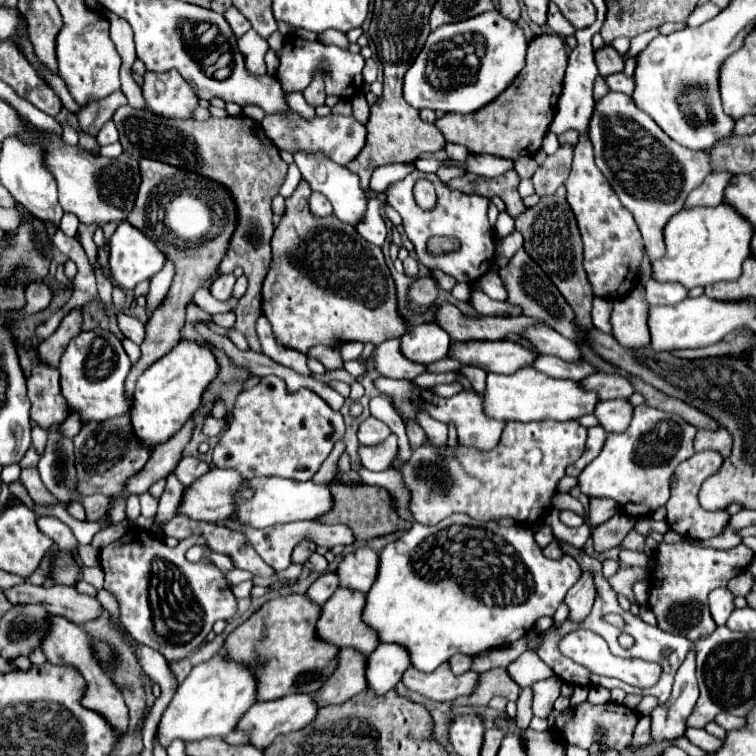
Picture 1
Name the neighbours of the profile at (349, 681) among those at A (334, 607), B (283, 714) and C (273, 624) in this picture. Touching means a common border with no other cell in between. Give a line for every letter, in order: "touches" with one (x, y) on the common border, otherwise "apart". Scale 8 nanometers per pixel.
A: touches (355, 648)
B: touches (315, 700)
C: touches (332, 673)

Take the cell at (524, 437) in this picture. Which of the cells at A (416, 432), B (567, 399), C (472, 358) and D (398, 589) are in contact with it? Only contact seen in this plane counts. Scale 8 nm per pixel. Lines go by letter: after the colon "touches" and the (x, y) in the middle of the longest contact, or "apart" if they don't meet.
A: touches (420, 445)
B: touches (541, 420)
C: apart
D: touches (449, 516)

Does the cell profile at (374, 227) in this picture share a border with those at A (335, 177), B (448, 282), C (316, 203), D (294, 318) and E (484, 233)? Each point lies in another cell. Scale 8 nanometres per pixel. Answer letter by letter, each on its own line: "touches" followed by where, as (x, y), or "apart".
A: touches (363, 214)
B: apart
C: apart
D: touches (365, 238)
E: touches (385, 198)

